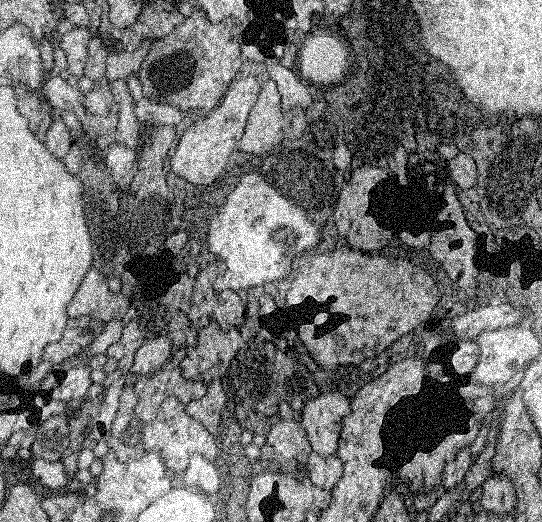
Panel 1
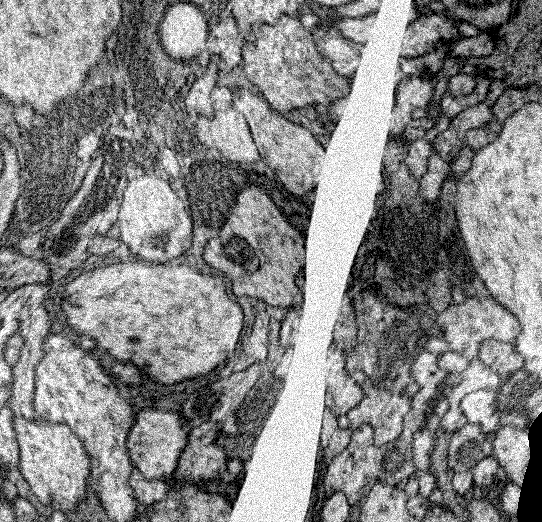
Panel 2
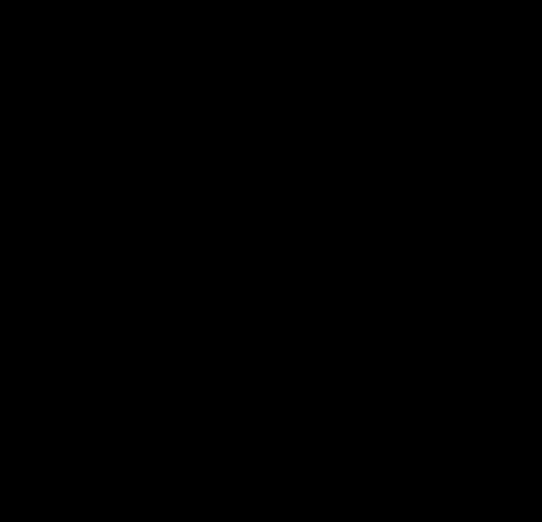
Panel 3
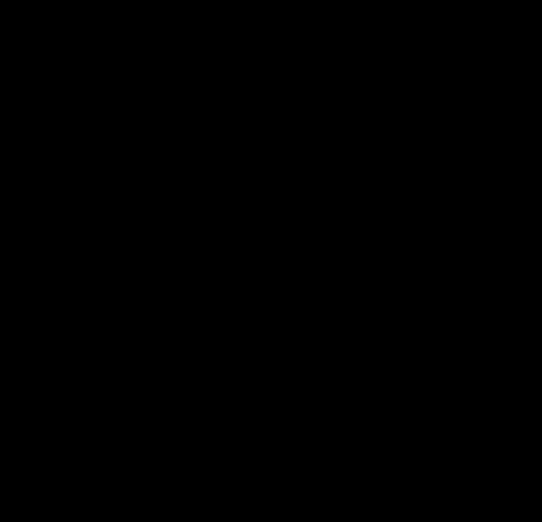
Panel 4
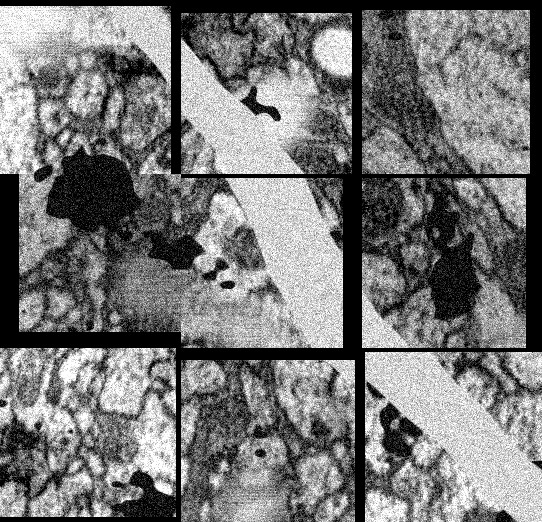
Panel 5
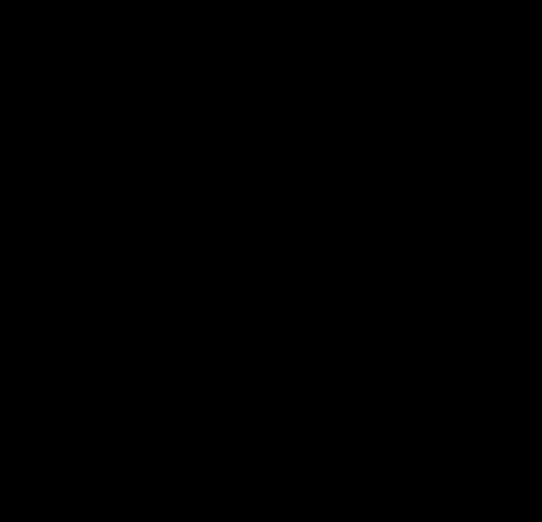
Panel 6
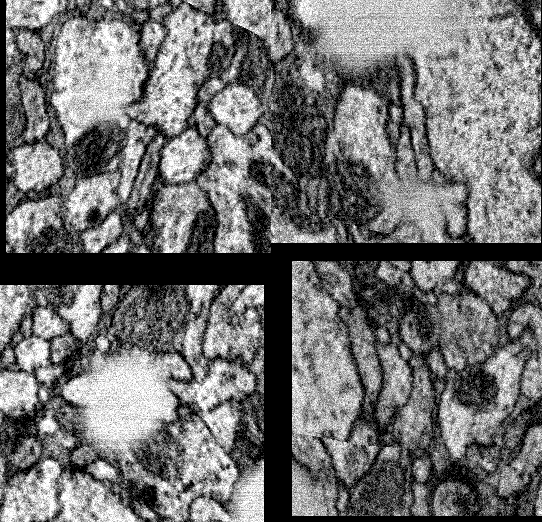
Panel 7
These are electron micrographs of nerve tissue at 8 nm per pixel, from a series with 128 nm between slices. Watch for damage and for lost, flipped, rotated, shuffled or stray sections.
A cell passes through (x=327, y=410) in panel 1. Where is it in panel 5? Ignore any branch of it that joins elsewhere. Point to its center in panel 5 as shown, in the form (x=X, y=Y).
(x=319, y=474)

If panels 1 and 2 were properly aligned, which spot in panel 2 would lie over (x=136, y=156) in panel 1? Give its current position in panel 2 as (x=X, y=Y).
(x=412, y=170)

